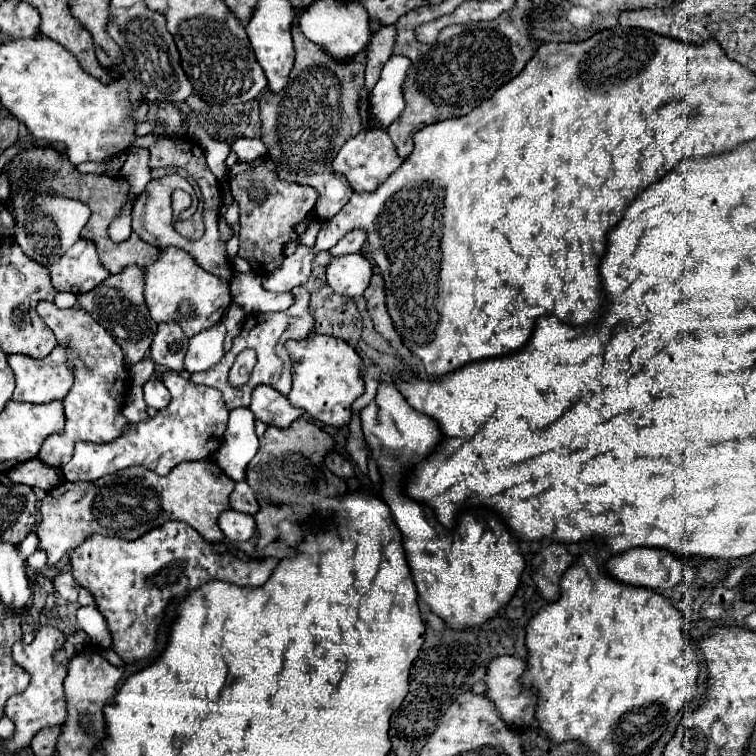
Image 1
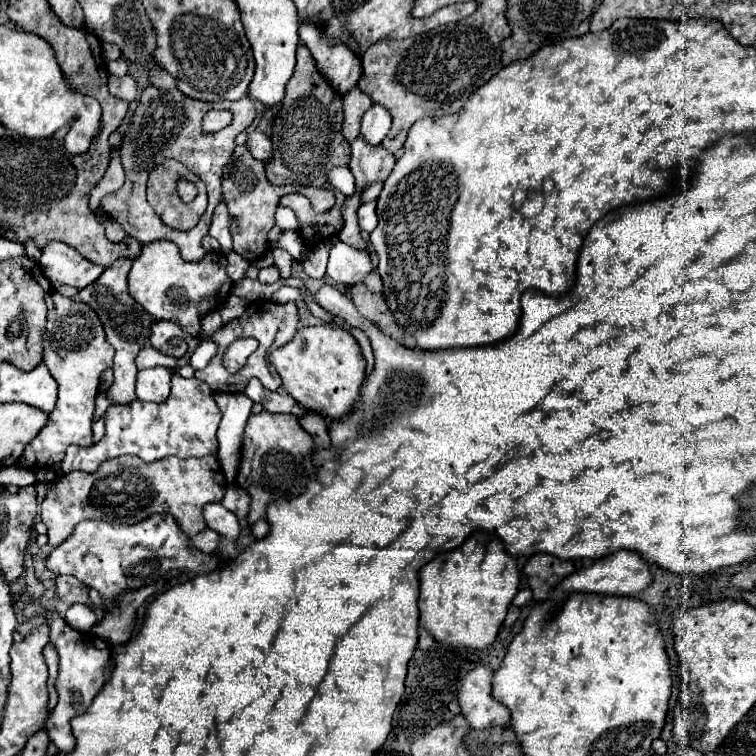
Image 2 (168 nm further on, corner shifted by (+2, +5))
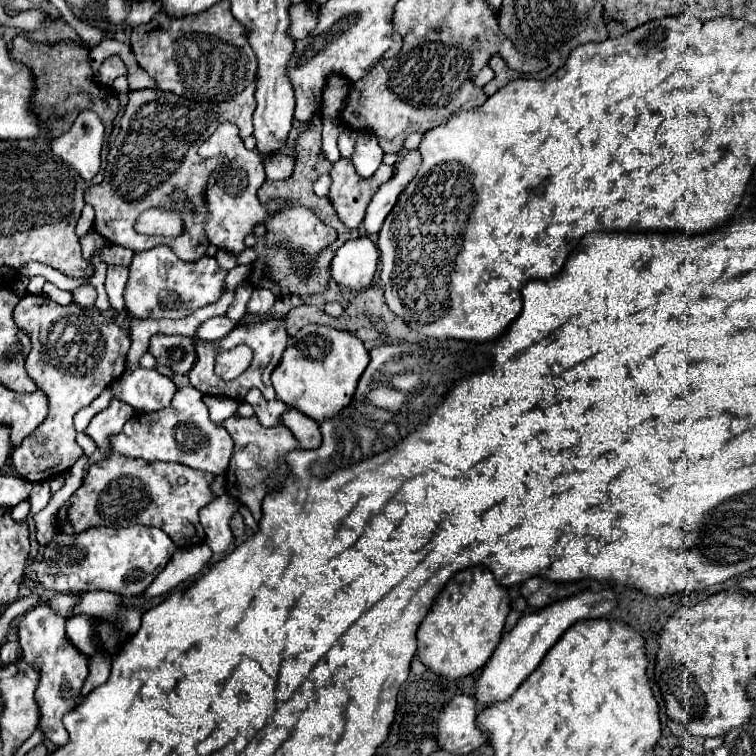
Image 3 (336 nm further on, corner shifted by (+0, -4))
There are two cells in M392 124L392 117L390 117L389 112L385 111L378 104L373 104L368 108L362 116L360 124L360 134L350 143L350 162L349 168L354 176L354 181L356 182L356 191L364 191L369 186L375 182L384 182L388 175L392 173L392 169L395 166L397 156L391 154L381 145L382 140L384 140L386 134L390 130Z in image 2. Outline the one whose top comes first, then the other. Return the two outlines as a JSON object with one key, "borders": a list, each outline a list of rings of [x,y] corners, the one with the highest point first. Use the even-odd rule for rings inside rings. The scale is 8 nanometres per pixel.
{"borders":[[[[373,104],[362,116],[360,136],[369,147],[379,147],[390,130],[392,117],[378,104]]],[[[360,135],[350,143],[350,151],[349,168],[355,178],[356,191],[361,192],[375,182],[384,182],[397,160],[397,156],[382,145],[369,147]]]]}

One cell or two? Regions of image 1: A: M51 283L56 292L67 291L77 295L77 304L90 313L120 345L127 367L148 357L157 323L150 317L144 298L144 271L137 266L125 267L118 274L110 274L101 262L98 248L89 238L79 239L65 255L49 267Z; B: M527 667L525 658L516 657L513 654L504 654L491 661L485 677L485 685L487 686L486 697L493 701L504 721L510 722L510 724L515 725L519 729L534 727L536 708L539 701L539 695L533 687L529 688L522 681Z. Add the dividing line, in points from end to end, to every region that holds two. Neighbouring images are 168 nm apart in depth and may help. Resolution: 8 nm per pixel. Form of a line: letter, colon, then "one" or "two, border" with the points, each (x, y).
A: two, border (110, 274), (97, 285), (77, 295)
B: one

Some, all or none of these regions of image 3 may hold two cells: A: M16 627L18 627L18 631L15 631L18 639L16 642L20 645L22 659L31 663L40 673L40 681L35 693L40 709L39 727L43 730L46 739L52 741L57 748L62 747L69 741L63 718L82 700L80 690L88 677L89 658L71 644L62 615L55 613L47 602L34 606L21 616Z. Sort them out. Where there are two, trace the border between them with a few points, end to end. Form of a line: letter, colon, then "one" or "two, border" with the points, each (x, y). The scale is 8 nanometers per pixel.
A: one

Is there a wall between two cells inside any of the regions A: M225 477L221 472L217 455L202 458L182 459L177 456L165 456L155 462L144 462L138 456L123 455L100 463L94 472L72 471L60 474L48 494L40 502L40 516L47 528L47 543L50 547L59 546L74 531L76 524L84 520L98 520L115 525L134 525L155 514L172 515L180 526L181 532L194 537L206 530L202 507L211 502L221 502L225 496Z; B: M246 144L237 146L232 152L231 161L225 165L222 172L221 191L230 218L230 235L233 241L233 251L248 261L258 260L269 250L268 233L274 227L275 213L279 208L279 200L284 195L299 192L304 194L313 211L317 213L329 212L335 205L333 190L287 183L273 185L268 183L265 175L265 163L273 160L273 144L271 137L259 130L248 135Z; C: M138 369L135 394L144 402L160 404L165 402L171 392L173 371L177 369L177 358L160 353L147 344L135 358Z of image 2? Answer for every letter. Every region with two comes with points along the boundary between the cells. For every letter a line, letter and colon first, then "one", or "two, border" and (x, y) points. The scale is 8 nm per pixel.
A: one
B: two, border (244, 145), (253, 158), (264, 163)
C: two, border (138, 369), (162, 365), (173, 370)

